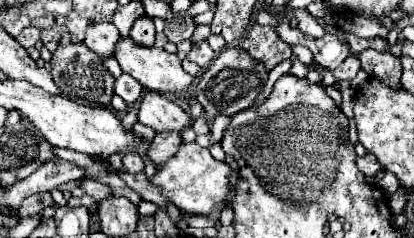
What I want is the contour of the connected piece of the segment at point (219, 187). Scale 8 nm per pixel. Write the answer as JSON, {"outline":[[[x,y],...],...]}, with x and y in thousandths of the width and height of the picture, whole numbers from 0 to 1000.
{"outline":[[[440,601],[435,634],[382,702],[367,769],[391,786],[396,836],[415,845],[430,878],[459,903],[507,903],[517,878],[551,878],[560,870],[560,811],[556,794],[556,735],[560,702],[541,676],[527,676],[507,651],[502,626],[473,601]]]}

